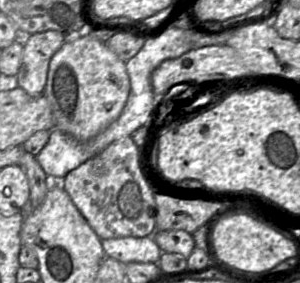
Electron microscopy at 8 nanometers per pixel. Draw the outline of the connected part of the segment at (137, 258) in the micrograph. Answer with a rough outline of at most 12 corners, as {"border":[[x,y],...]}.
{"border":[[153,236],[103,239],[106,257],[122,264],[158,264]]}

